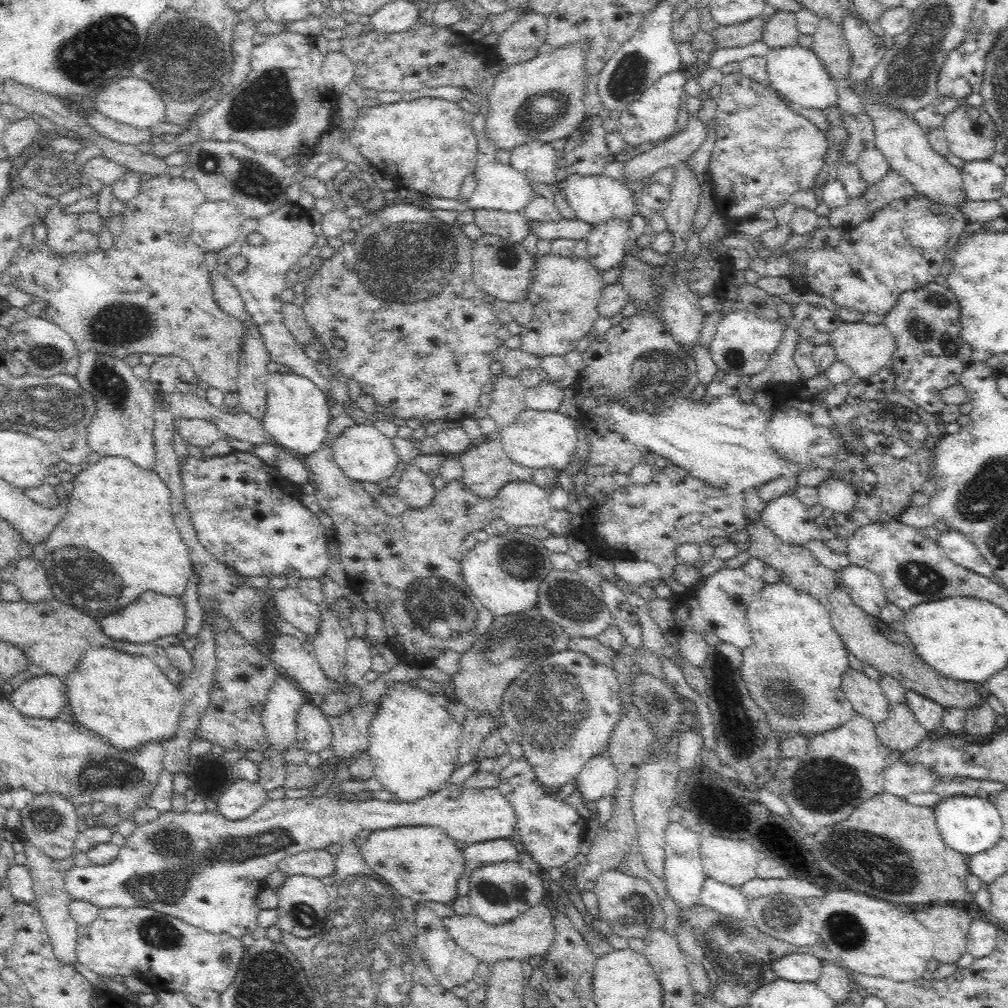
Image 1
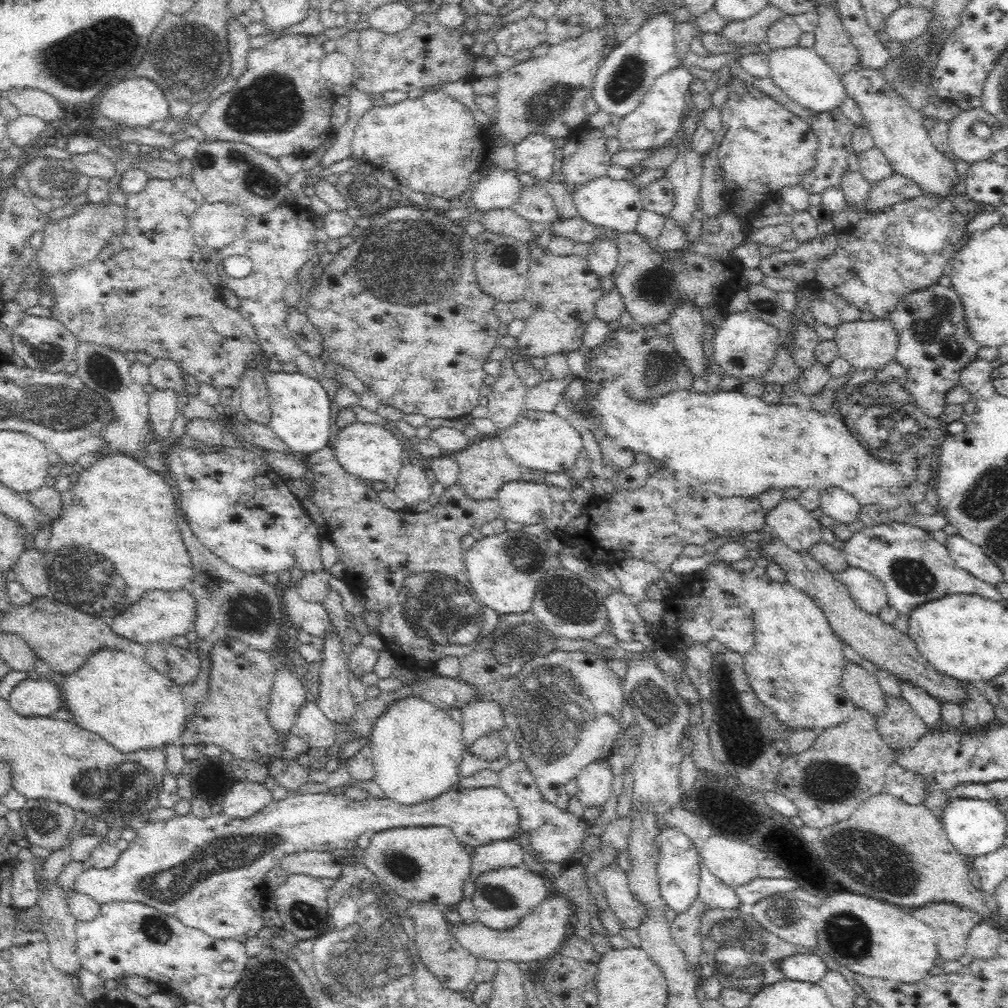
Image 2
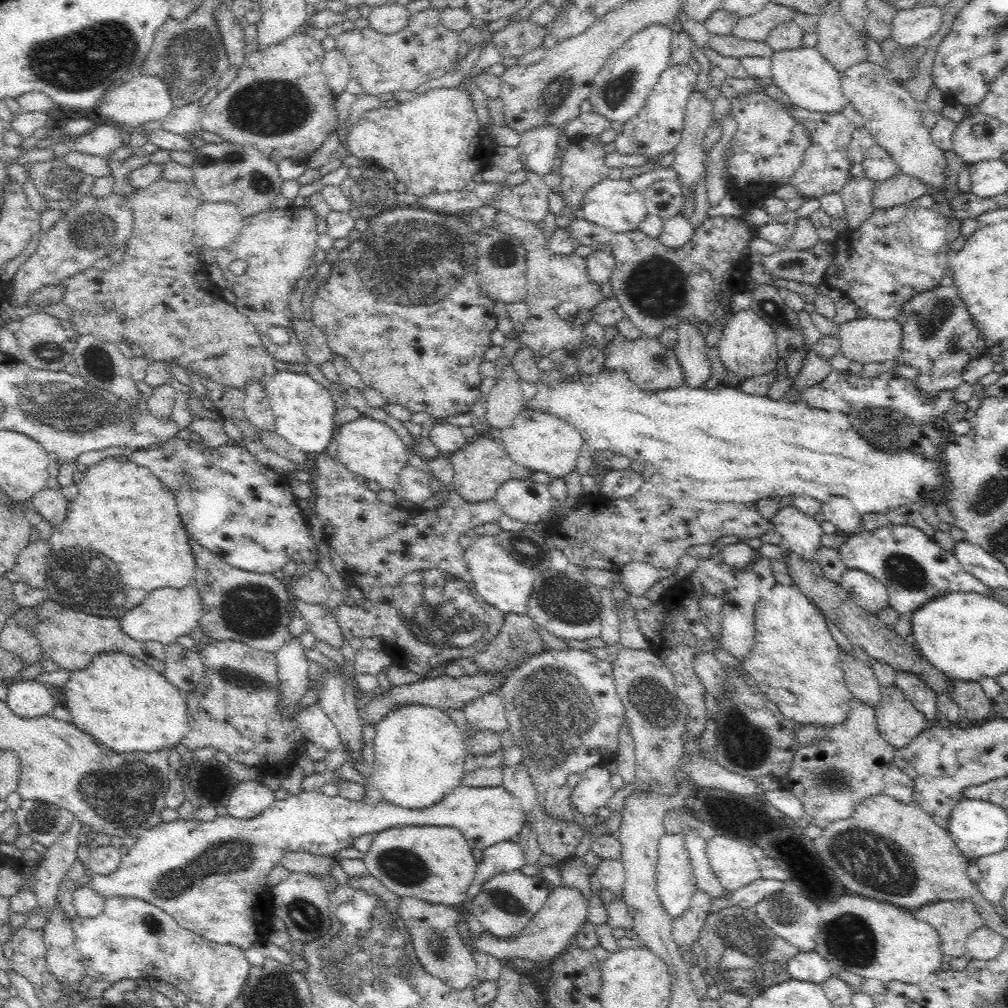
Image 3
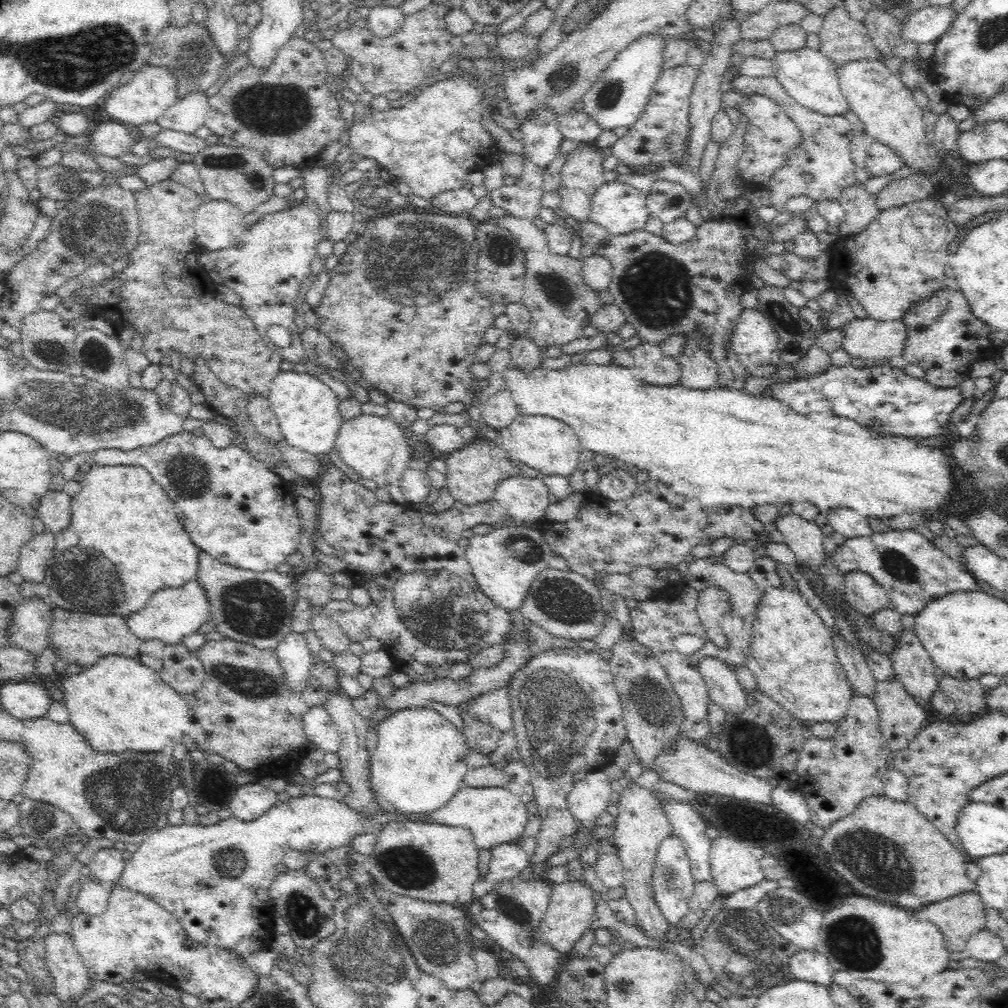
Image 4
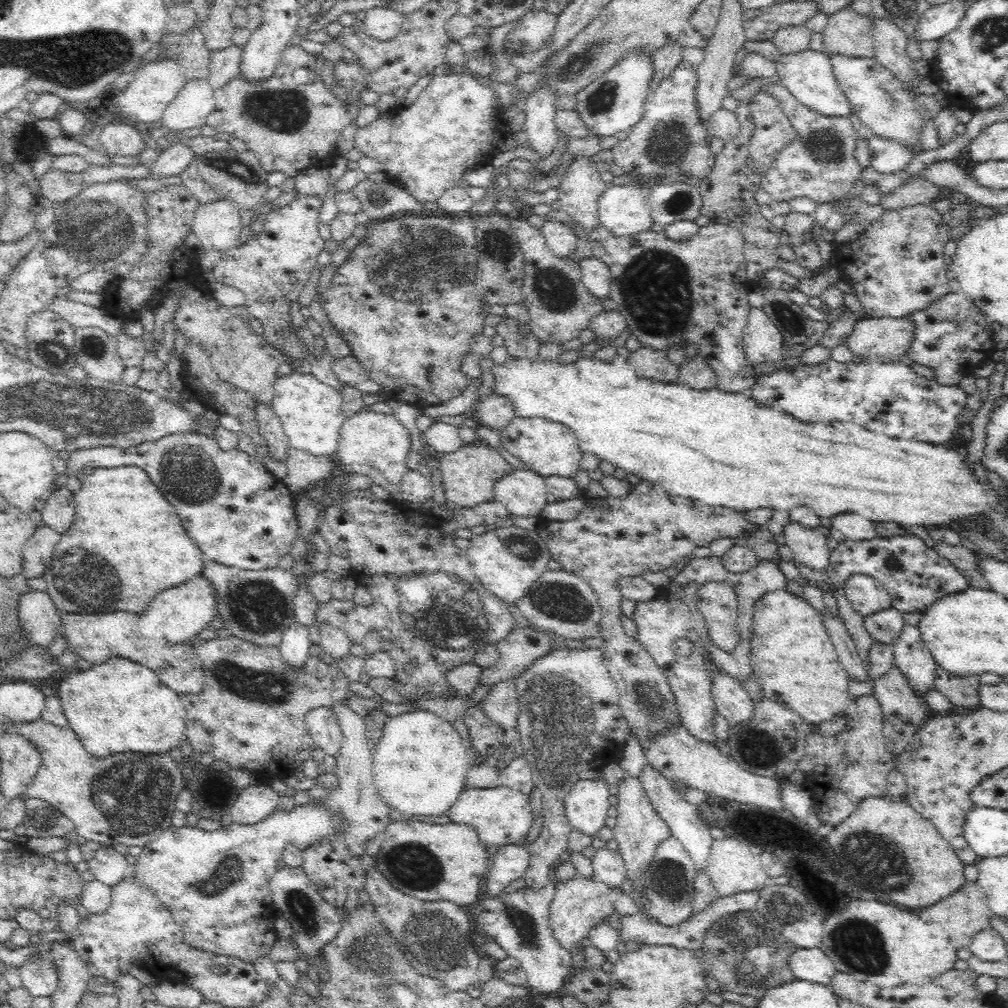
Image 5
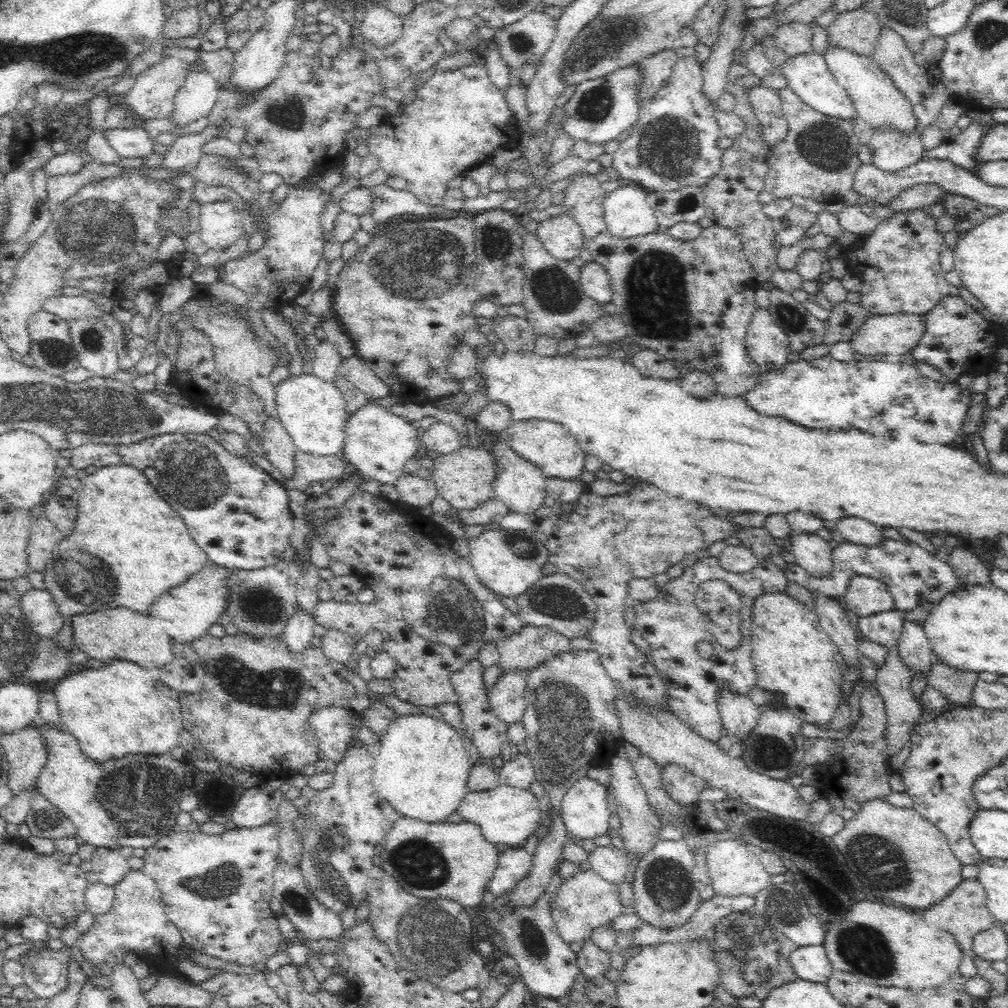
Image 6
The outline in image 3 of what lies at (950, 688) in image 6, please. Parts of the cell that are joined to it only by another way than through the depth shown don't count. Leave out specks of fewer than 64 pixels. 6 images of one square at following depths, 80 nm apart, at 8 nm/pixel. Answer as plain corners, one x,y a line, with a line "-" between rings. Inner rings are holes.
954,680
954,694
950,694
959,705
961,718
987,721
994,717
993,701
990,701
978,682

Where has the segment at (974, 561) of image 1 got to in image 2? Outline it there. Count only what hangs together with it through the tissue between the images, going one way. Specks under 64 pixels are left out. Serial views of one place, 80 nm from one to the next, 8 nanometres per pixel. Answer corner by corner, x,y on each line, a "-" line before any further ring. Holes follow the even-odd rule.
956,534
947,538
945,547
950,558
976,578
994,586
1002,582
1000,568
984,555
984,551
978,545

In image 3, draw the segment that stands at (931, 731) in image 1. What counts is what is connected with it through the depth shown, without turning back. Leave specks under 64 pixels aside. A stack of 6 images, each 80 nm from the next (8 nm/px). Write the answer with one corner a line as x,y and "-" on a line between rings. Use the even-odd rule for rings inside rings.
898,671
895,686
902,691
914,709
920,711
926,720
934,720
938,714
937,696
922,679
914,674

